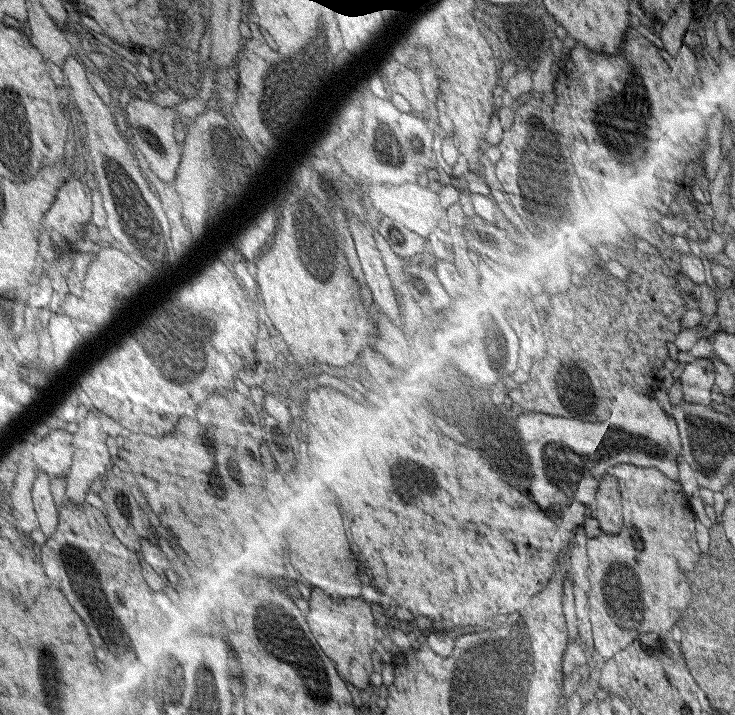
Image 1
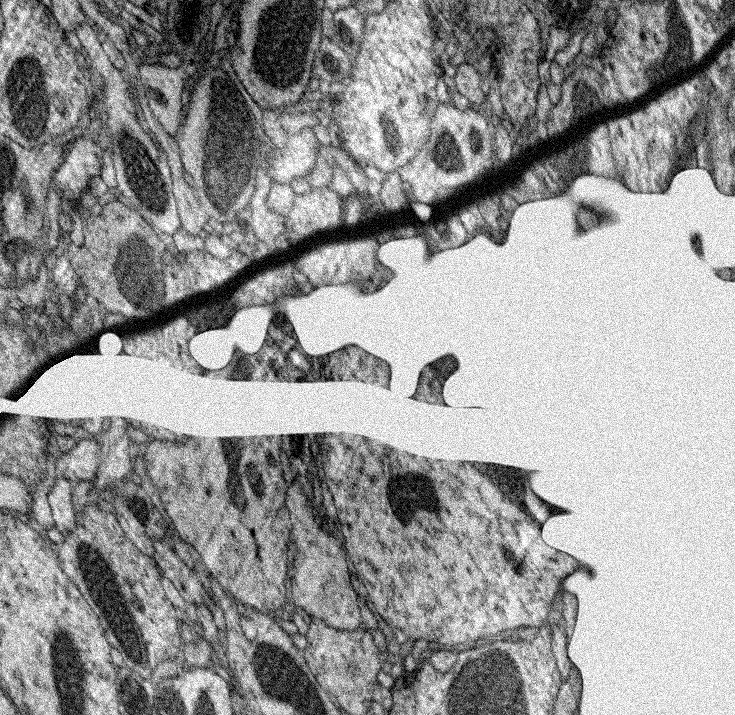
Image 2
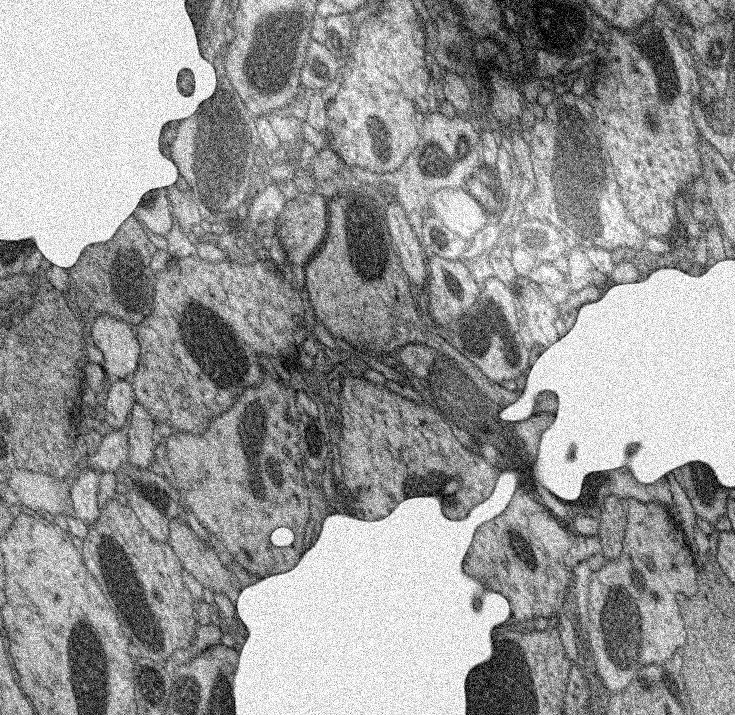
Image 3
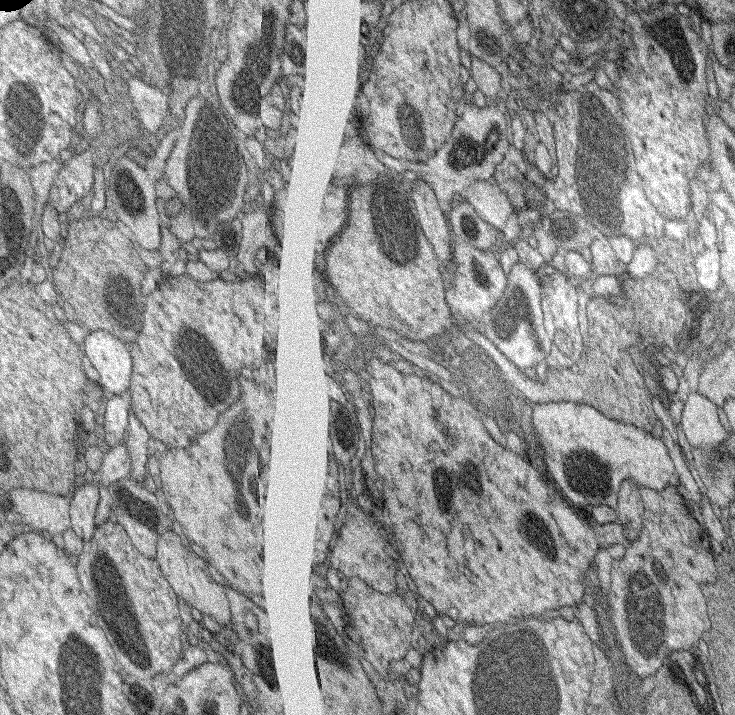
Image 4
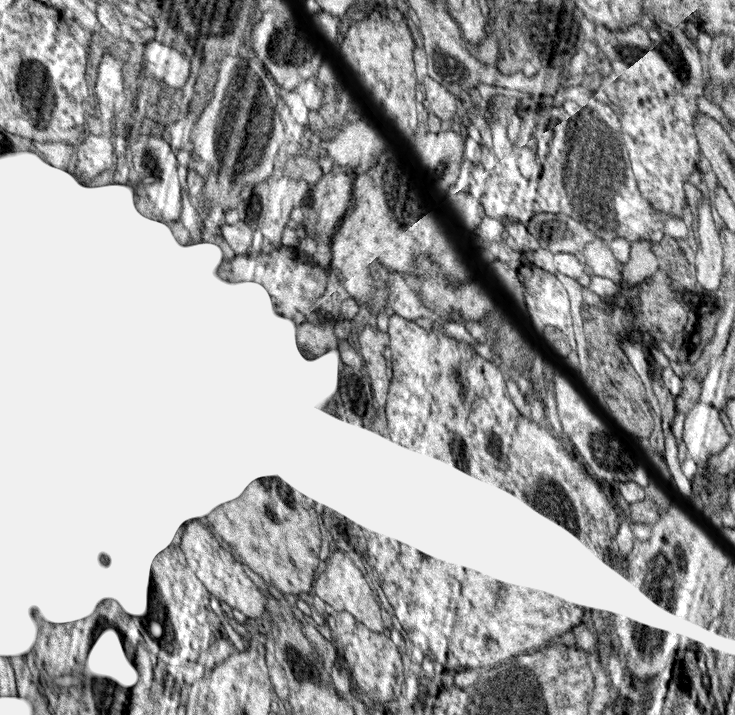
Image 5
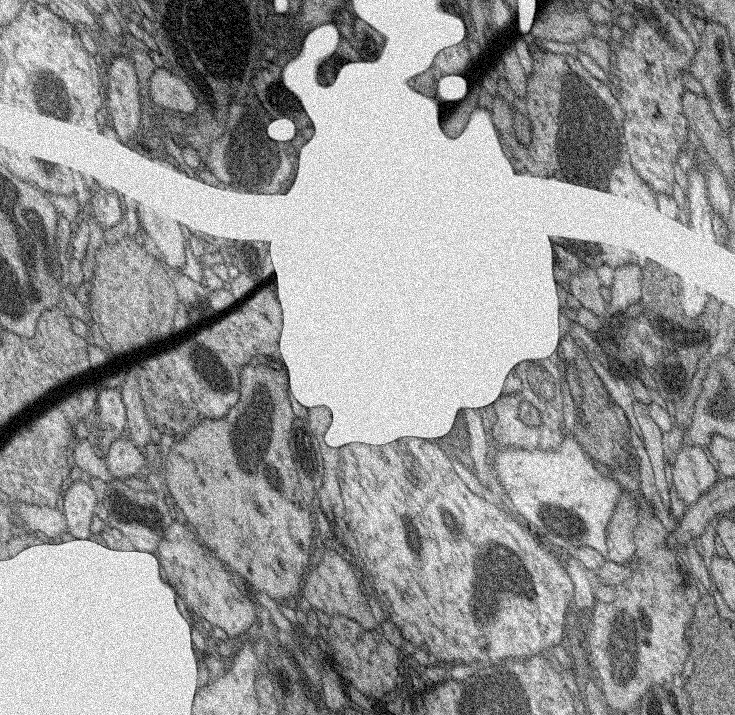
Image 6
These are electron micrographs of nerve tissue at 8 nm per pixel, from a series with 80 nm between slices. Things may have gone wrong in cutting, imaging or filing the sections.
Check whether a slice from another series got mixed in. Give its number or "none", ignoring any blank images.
none

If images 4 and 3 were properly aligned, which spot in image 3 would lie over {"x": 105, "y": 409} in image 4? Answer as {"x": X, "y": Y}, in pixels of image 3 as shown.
{"x": 113, "y": 394}

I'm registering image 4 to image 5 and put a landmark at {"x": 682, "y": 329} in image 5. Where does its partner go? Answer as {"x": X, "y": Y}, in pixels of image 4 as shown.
{"x": 683, "y": 329}

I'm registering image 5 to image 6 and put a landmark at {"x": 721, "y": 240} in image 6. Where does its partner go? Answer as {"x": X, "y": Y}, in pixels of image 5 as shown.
{"x": 733, "y": 255}

